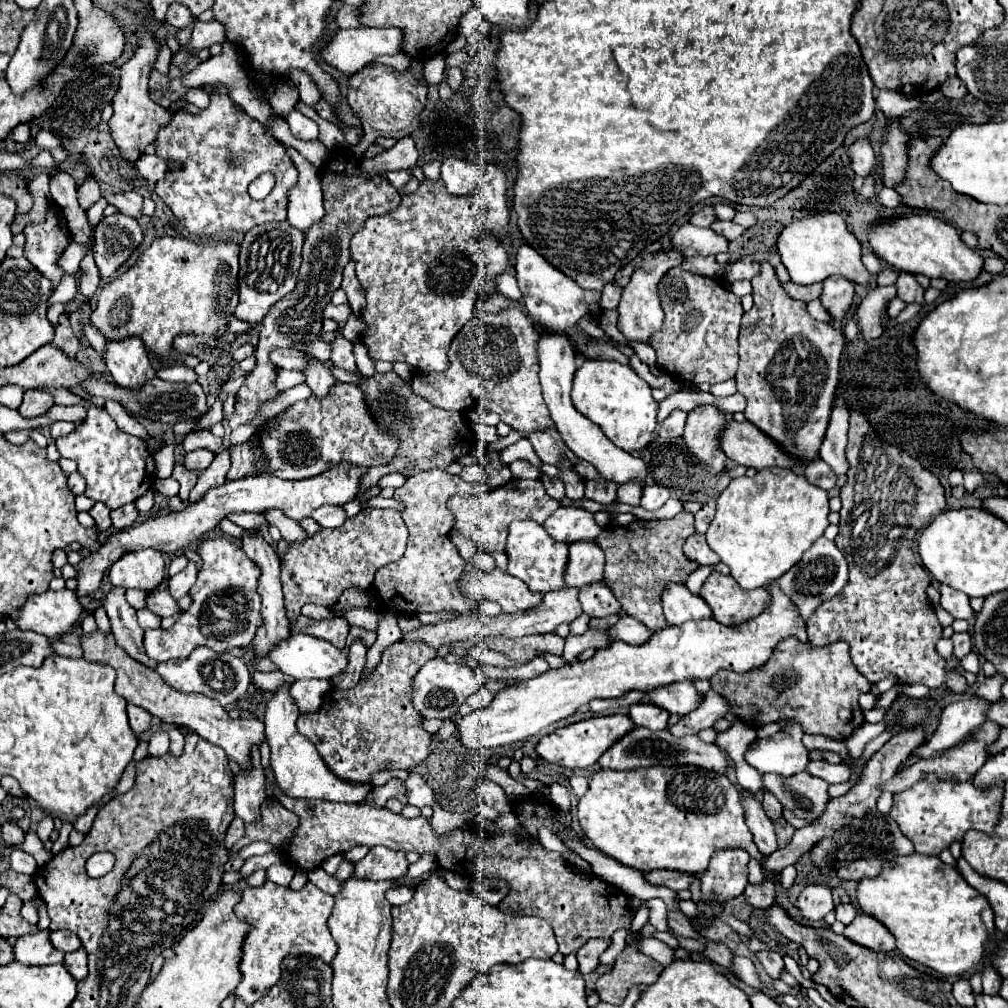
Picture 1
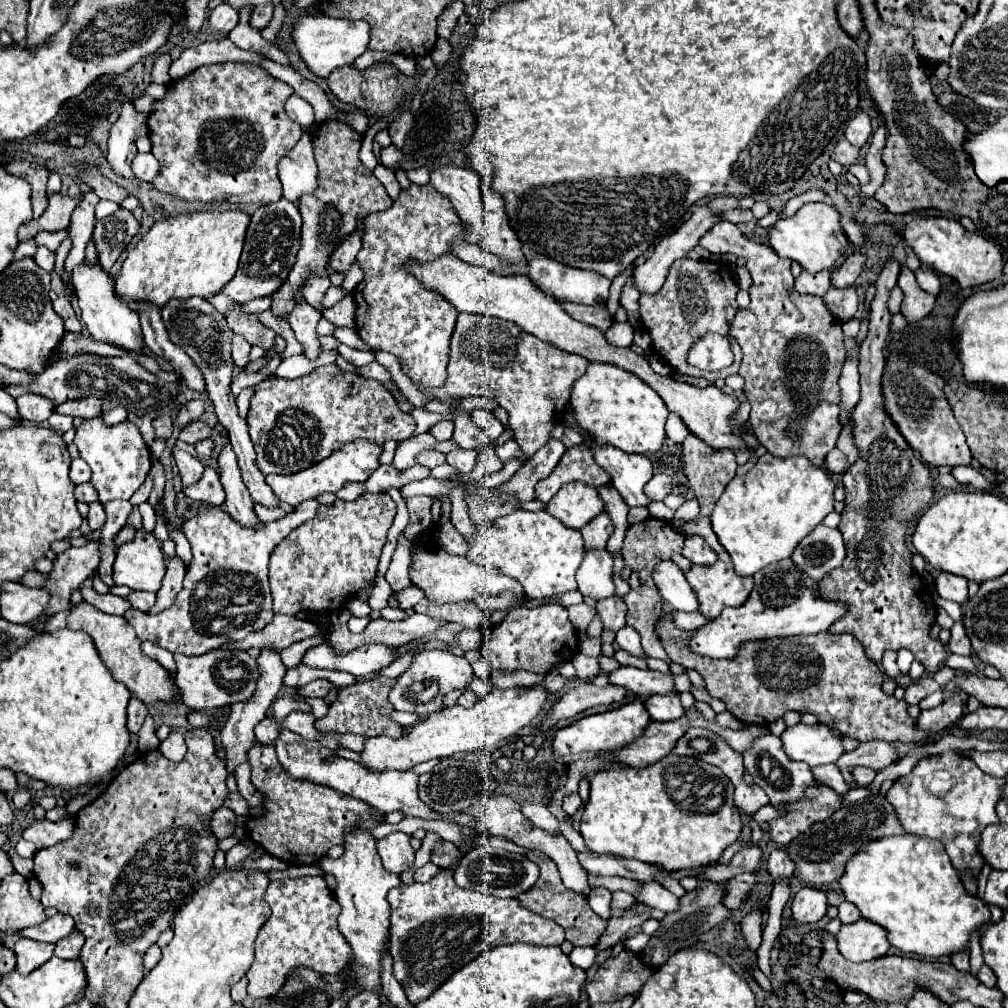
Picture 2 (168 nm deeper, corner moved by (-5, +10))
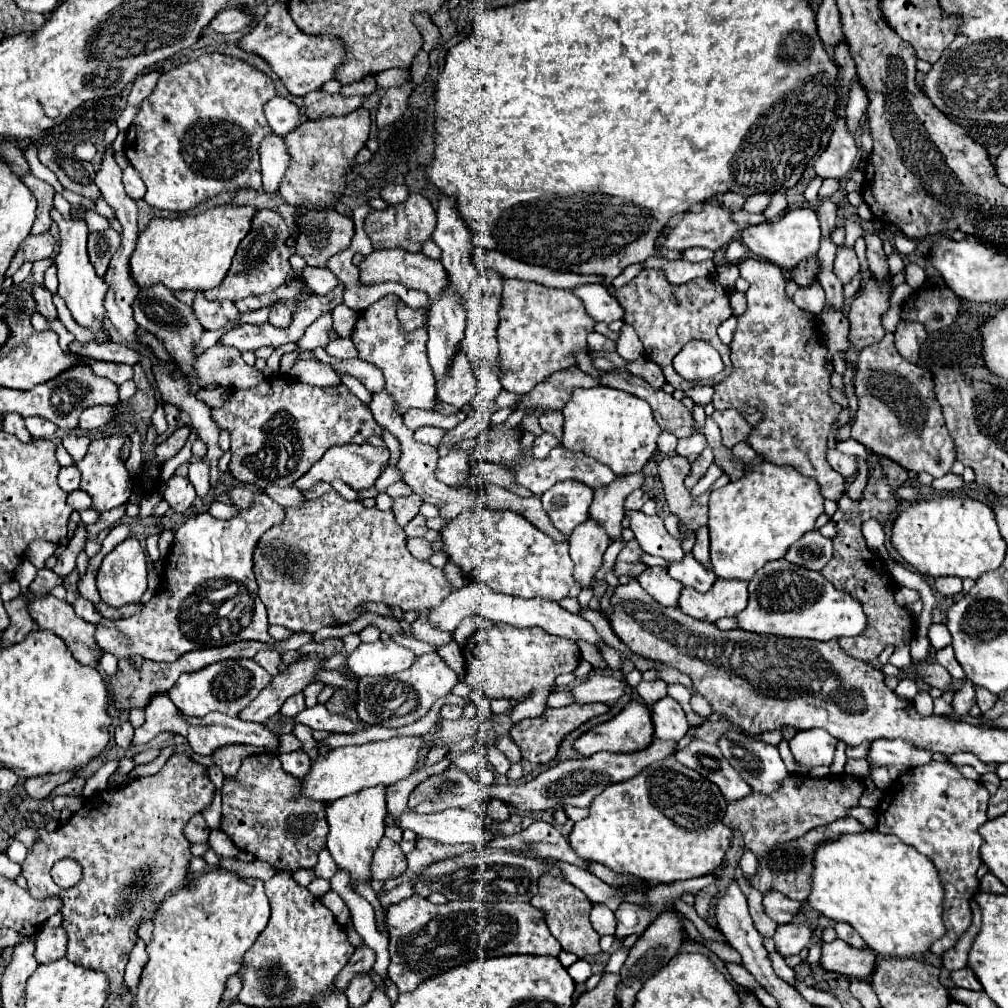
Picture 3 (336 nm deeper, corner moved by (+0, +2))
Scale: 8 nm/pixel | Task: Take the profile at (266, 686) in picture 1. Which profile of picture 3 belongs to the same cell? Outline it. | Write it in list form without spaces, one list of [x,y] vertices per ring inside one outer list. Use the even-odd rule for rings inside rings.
[[[315,681],[313,685],[307,685],[307,689],[303,691],[303,695],[305,695],[305,705],[307,705],[307,707],[317,705],[317,697],[319,697],[319,693],[323,691],[323,687],[325,687],[325,683],[321,683],[321,681]]]

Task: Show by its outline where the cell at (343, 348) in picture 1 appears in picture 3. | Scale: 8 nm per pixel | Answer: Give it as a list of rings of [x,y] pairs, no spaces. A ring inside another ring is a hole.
[[[317,347],[313,353],[315,353],[315,357],[317,357],[319,361],[331,365],[335,371],[343,371],[343,373],[347,373],[347,375],[357,377],[371,393],[377,393],[377,391],[381,391],[381,389],[385,387],[385,377],[381,375],[381,369],[377,369],[377,367],[371,365],[371,363],[365,363],[363,359],[357,359],[357,357],[355,357],[355,359],[343,361],[343,359],[331,357],[323,347]]]

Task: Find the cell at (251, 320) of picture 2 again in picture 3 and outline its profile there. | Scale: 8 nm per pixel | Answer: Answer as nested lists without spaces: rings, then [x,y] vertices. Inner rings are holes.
[[[197,293],[193,311],[205,329],[217,331],[221,327],[229,327],[229,329],[241,327],[239,321],[241,311],[235,307],[233,301],[207,301],[203,293]]]

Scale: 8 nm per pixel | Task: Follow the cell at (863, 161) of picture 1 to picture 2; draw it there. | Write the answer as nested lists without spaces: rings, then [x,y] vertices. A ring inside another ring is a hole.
[[[858,113],[854,119],[850,119],[846,127],[846,139],[854,147],[862,149],[868,143],[870,135],[872,135],[872,127],[870,127],[870,117],[866,113]]]

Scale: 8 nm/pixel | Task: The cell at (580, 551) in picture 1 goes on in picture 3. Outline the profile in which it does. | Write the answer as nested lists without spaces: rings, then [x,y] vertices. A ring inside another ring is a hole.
[[[635,473],[633,477],[615,479],[613,483],[595,491],[589,517],[605,529],[609,539],[621,539],[621,531],[623,531],[621,521],[625,517],[623,503],[635,489],[641,487],[641,483],[643,483],[643,475]]]

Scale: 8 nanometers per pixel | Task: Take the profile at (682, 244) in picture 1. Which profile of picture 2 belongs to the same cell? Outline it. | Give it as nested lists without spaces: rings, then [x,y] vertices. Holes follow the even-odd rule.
[[[720,221],[714,225],[710,233],[700,239],[700,245],[706,247],[710,253],[732,253],[736,257],[746,259],[746,269],[752,275],[750,305],[746,309],[738,309],[736,319],[732,323],[730,335],[738,339],[742,347],[744,359],[740,365],[740,377],[744,379],[744,393],[748,403],[752,405],[748,427],[750,433],[758,439],[762,447],[774,457],[790,457],[790,455],[804,455],[816,467],[824,469],[826,455],[836,447],[836,439],[840,435],[840,421],[838,421],[838,405],[840,405],[840,387],[838,377],[842,371],[842,361],[846,361],[846,347],[840,321],[830,315],[822,297],[814,295],[800,295],[794,289],[794,277],[790,273],[790,259],[782,259],[770,249],[768,245],[756,243],[740,233],[740,229],[730,221]]]

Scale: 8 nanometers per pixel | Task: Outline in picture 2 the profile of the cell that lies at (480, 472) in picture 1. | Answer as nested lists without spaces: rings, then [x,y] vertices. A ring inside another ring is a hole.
[[[456,449],[456,451],[450,451],[446,455],[446,463],[450,467],[454,467],[458,473],[470,473],[476,467],[476,461],[478,461],[478,455],[472,449],[470,451]]]

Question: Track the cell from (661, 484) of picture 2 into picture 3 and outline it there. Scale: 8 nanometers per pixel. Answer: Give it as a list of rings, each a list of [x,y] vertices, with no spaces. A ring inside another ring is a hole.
[[[637,489],[637,491],[633,491],[633,493],[627,497],[625,509],[641,509],[641,507],[645,505],[645,501],[647,501],[645,491],[643,491],[643,489]]]

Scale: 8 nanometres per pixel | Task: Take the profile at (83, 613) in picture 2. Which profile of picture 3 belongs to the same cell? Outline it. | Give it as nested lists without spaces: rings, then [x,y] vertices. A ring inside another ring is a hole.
[[[53,595],[37,597],[33,601],[33,619],[39,629],[49,629],[61,639],[65,639],[73,657],[89,667],[97,667],[103,655],[95,641],[95,625],[79,619],[67,601]]]

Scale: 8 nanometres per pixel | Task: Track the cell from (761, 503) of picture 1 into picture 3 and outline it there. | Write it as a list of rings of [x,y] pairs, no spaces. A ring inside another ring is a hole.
[[[757,463],[751,473],[727,483],[721,489],[715,489],[709,499],[709,537],[711,537],[711,563],[717,577],[723,579],[741,579],[749,581],[755,571],[765,563],[785,557],[789,547],[799,541],[799,537],[815,528],[815,521],[824,512],[824,498],[817,481],[801,475],[791,465],[773,465]]]

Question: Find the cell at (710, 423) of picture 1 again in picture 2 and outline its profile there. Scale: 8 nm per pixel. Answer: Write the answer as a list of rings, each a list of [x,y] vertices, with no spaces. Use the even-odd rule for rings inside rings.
[[[688,435],[686,441],[682,443],[682,471],[688,479],[688,487],[694,491],[694,497],[700,503],[700,513],[704,517],[710,517],[722,491],[732,481],[736,467],[738,467],[736,459],[734,459],[734,453],[730,449],[720,449],[718,453],[712,455],[712,447],[706,445],[704,441],[700,441],[698,437],[692,437],[692,435]]]

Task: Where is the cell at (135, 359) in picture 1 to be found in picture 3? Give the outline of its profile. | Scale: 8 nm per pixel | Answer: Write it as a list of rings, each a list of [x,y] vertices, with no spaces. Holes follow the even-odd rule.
[[[55,208],[51,210],[51,217],[53,221],[57,221],[59,225],[59,231],[61,231],[61,243],[59,243],[59,253],[55,257],[55,263],[57,263],[57,277],[59,277],[59,295],[65,299],[73,319],[91,329],[93,333],[99,333],[99,331],[105,331],[105,297],[107,297],[107,283],[95,275],[95,269],[89,261],[89,255],[87,255],[87,235],[89,235],[89,229],[87,229],[87,223],[83,219],[63,219],[61,213]]]

